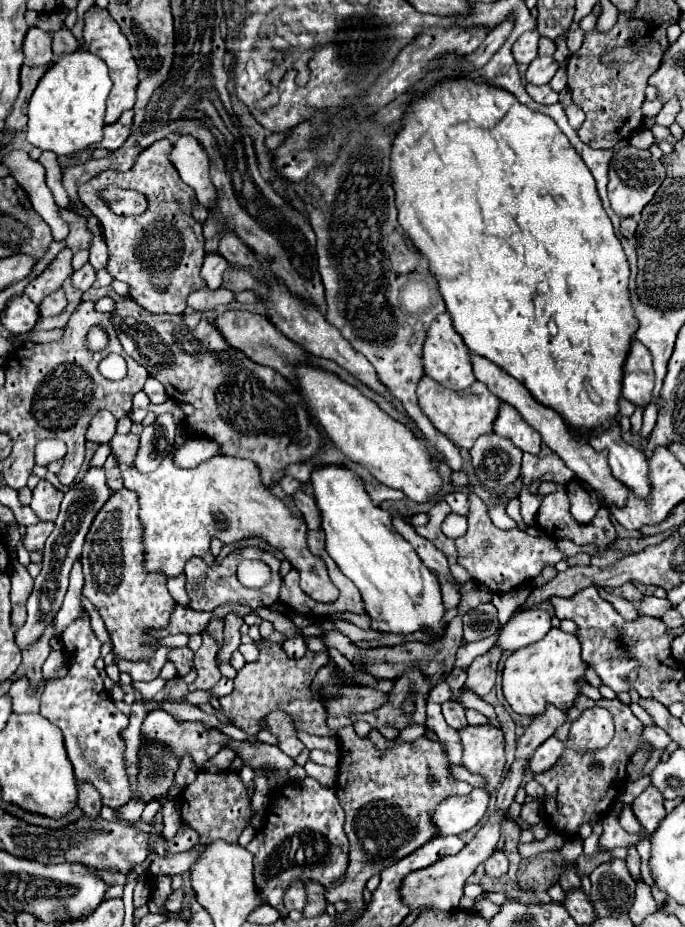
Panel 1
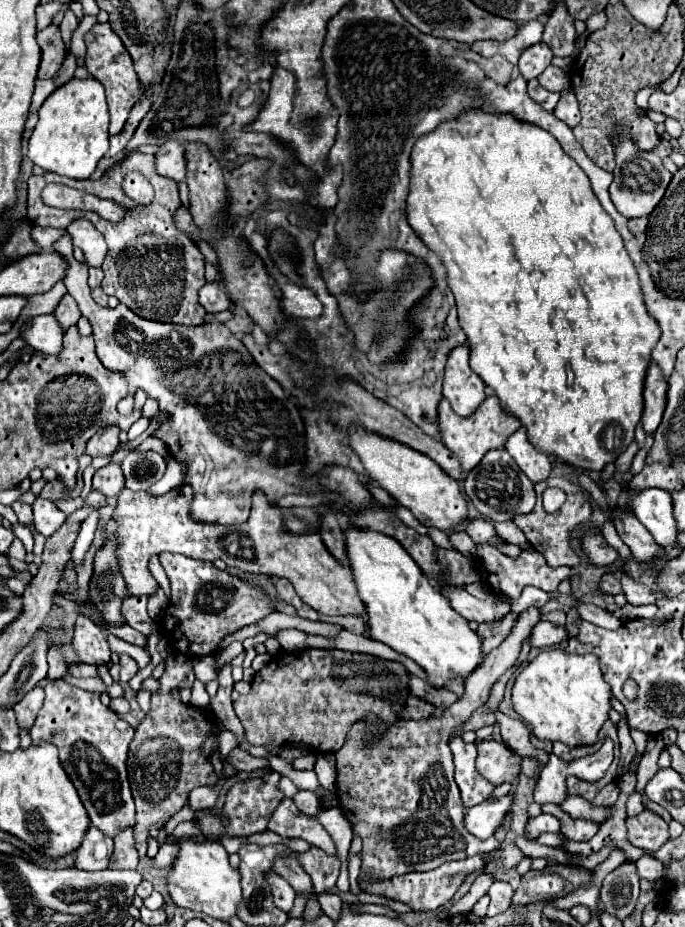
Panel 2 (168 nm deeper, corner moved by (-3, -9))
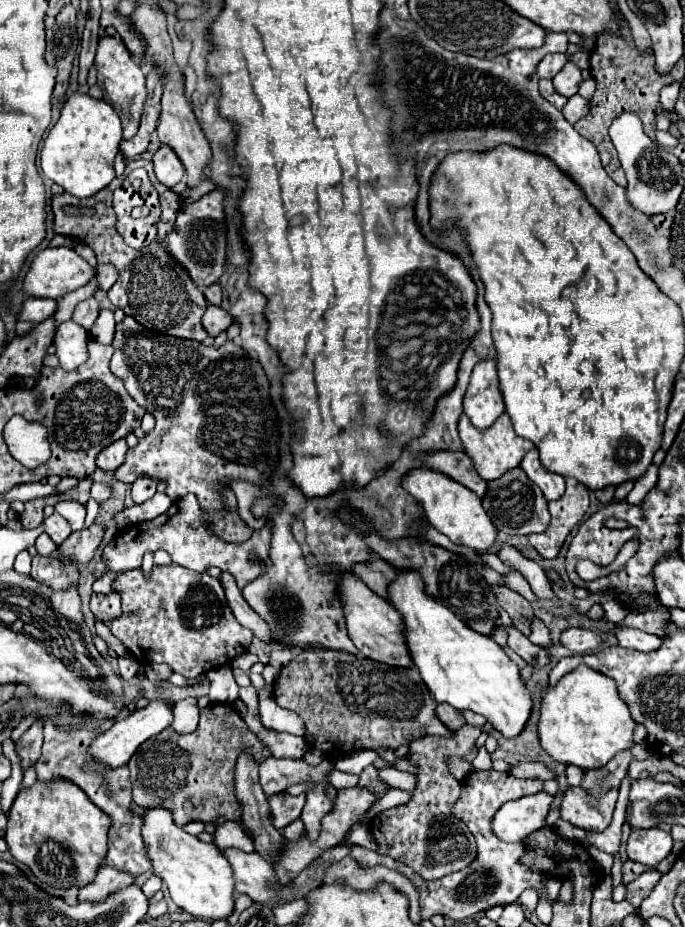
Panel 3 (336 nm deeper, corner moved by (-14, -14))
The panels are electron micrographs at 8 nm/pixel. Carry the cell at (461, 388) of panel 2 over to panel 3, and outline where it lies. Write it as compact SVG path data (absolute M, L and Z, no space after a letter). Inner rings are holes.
M482 359L472 371L470 385L464 395L464 413L478 429L486 429L504 411L504 401L498 389L496 361Z

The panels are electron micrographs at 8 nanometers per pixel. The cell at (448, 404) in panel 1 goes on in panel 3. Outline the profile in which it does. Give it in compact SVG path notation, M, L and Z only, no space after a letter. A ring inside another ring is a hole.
M502 413L496 423L488 429L478 429L474 427L466 415L460 415L460 421L458 421L458 431L460 431L460 439L462 439L462 445L464 445L464 453L470 455L470 459L474 461L474 467L478 471L478 475L484 479L484 481L490 481L490 479L498 479L498 475L506 473L510 467L518 467L522 457L534 447L532 441L524 439L524 437L518 437L512 429L512 423L510 423L510 417L506 413Z

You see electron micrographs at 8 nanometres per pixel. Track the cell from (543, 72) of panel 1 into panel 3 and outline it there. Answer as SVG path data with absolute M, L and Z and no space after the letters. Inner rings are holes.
M568 61L564 65L564 69L552 79L556 91L562 93L564 97L576 95L578 93L578 87L580 87L580 81L582 81L582 71L572 61Z

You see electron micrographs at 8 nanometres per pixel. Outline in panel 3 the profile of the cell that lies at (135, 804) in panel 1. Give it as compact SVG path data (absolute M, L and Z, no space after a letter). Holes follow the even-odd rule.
M106 865L94 879L94 883L90 883L88 887L82 887L78 893L78 899L102 899L108 893L114 893L120 887L126 887L128 883L134 883L136 877L130 875L128 871L120 871L114 865Z

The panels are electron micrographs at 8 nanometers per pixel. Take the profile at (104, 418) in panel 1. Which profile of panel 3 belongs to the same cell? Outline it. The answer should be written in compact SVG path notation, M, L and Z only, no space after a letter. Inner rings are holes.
M118 439L118 441L114 441L110 447L106 447L104 451L98 453L96 465L98 465L100 469L106 469L106 471L108 471L108 469L118 469L118 467L122 465L122 461L124 461L126 451L128 451L126 441L124 441L124 439Z

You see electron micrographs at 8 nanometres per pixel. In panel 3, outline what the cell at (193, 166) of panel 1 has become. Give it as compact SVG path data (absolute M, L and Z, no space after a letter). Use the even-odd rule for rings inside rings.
M160 145L160 149L154 153L152 161L154 161L156 179L158 179L160 183L164 183L166 187L174 187L176 183L182 181L182 177L184 177L186 171L184 171L182 161L178 159L178 155L174 153L172 147Z

